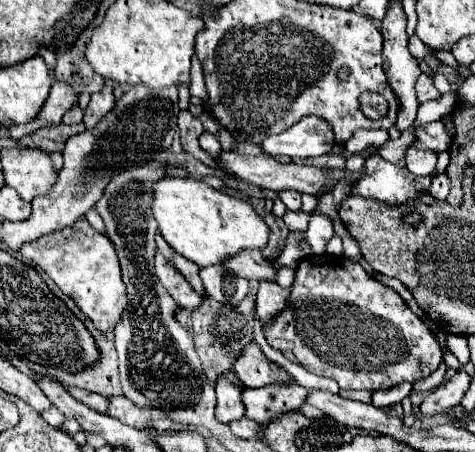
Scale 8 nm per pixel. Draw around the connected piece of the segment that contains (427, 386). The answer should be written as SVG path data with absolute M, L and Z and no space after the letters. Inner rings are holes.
M442 360L442 363L434 373L432 373L426 379L421 379L418 382L413 384L412 391L423 392L423 391L428 391L438 387L444 381L446 370L447 370L446 364L444 360Z

